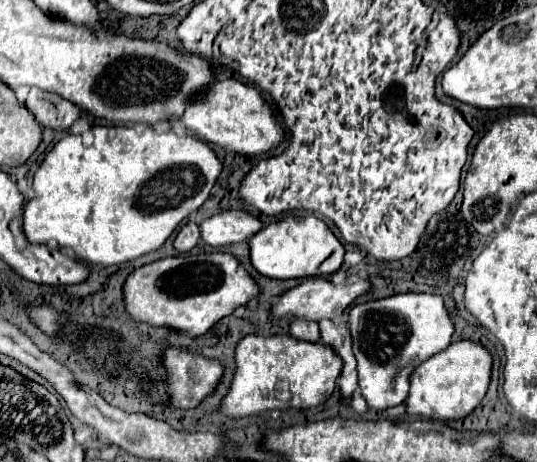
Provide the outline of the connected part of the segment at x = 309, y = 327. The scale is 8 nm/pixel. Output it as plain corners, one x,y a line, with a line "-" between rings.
294,319
290,323
290,335
296,339
302,339
302,341
320,341
318,323
308,321
308,319

